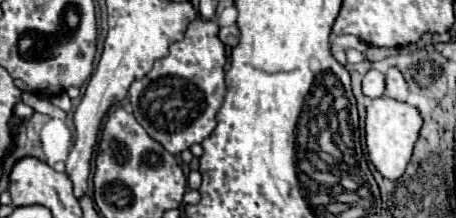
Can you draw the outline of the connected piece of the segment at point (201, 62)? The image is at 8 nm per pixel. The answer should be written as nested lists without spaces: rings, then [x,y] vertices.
[[[195,19],[185,33],[185,39],[169,47],[169,55],[155,61],[153,69],[133,81],[129,101],[133,115],[169,153],[179,155],[195,143],[201,143],[215,129],[215,113],[225,97],[223,69],[227,63],[225,45],[217,37],[217,21]]]

